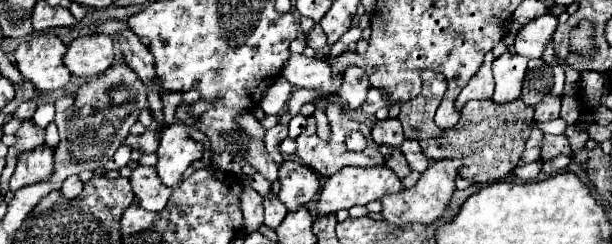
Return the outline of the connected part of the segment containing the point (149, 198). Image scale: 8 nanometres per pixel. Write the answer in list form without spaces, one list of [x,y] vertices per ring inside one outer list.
[[[138,166],[136,170],[132,170],[130,184],[138,204],[144,210],[152,210],[152,212],[160,212],[172,194],[172,188],[164,186],[156,170],[150,166]]]

